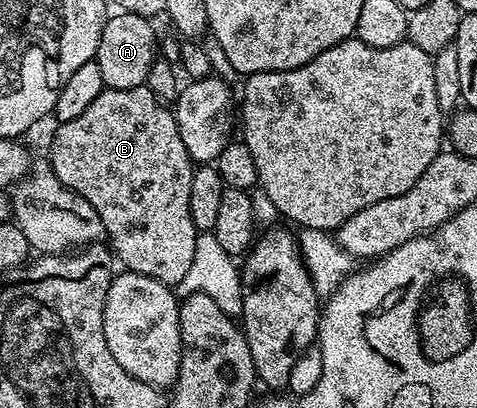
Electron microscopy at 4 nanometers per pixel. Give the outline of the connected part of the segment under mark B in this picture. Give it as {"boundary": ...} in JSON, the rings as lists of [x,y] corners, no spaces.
{"boundary":[[[146,85],[126,90],[106,88],[101,91],[99,96],[95,96],[93,103],[80,116],[75,116],[75,120],[60,123],[56,128],[58,130],[53,134],[53,143],[50,144],[49,155],[47,155],[49,168],[55,172],[55,176],[68,190],[73,190],[79,196],[83,196],[83,200],[87,200],[87,204],[91,204],[91,208],[95,208],[95,212],[99,212],[99,220],[105,229],[104,237],[107,239],[116,261],[118,258],[126,271],[141,273],[143,276],[153,277],[157,281],[164,282],[169,287],[176,287],[177,283],[183,280],[183,276],[190,271],[191,260],[194,259],[196,238],[199,233],[191,220],[191,176],[195,169],[195,163],[193,157],[187,152],[187,148],[183,148],[183,136],[179,136],[176,113],[166,103],[159,101],[155,92],[151,92]]]}

